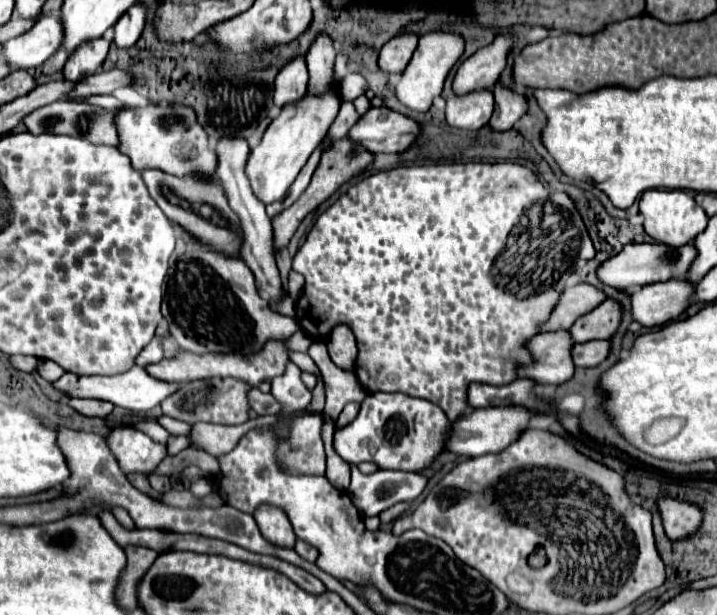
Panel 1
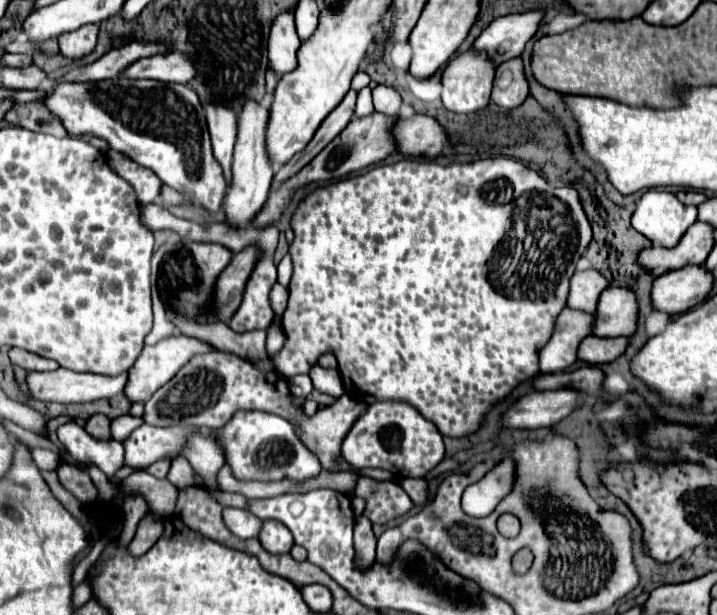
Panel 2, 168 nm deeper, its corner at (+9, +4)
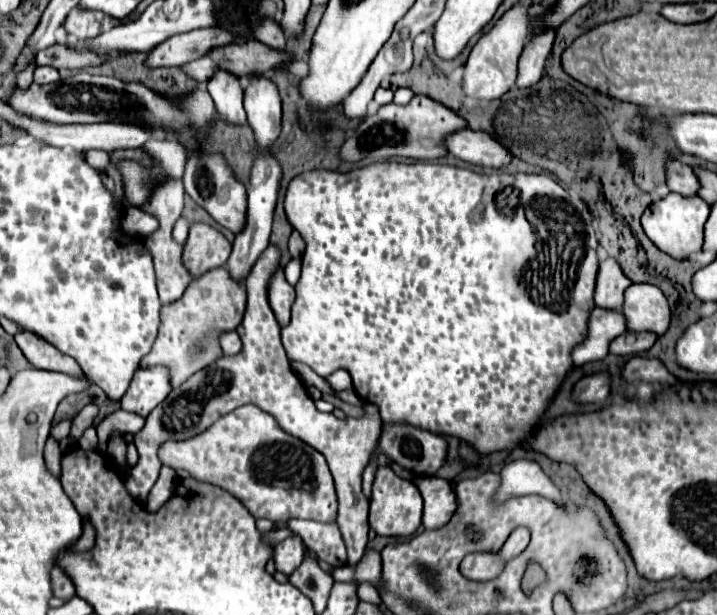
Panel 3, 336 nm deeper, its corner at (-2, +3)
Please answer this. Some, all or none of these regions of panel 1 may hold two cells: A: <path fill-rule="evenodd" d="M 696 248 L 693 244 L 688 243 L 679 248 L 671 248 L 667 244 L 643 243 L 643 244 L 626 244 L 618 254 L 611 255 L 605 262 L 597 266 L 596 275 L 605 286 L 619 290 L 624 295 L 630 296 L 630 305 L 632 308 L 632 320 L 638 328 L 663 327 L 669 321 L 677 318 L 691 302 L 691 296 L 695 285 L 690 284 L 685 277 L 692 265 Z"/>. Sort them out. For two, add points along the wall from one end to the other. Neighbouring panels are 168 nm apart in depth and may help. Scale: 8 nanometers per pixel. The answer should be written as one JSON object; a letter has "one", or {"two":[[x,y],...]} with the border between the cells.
{"A":{"two":[[684,279],[670,278],[665,281],[648,283],[629,295]]}}

